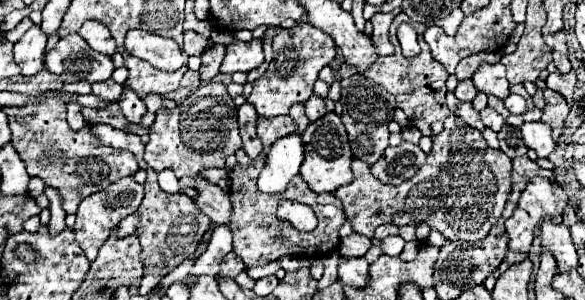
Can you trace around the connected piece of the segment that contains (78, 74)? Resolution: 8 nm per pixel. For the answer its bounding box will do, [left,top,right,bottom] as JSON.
[45,34,115,82]

